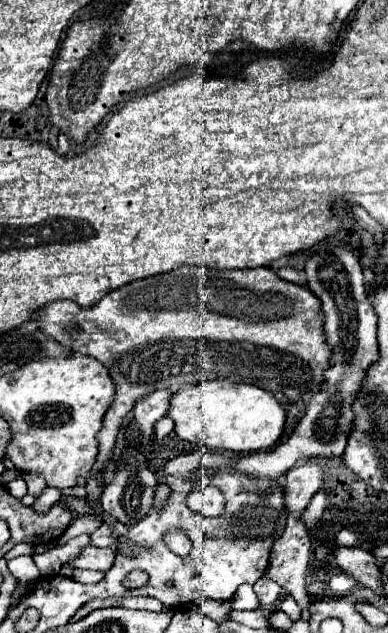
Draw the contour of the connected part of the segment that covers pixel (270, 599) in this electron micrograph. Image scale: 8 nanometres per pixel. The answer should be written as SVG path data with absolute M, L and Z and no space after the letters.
M263 575L263 577L257 581L257 597L259 597L259 603L261 603L263 607L273 605L273 603L277 601L279 593L281 593L281 587L279 587L275 581L267 579L267 575Z

